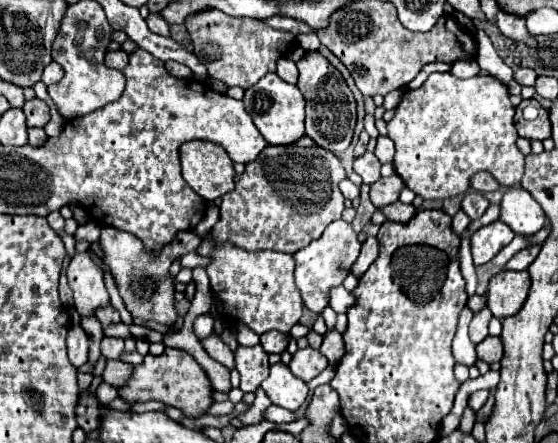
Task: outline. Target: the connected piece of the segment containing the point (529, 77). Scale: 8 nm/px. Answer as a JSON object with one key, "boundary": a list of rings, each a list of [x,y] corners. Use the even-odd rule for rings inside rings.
{"boundary":[[[515,69],[513,71],[513,79],[523,85],[523,87],[535,87],[535,79],[537,75],[531,69]]]}

